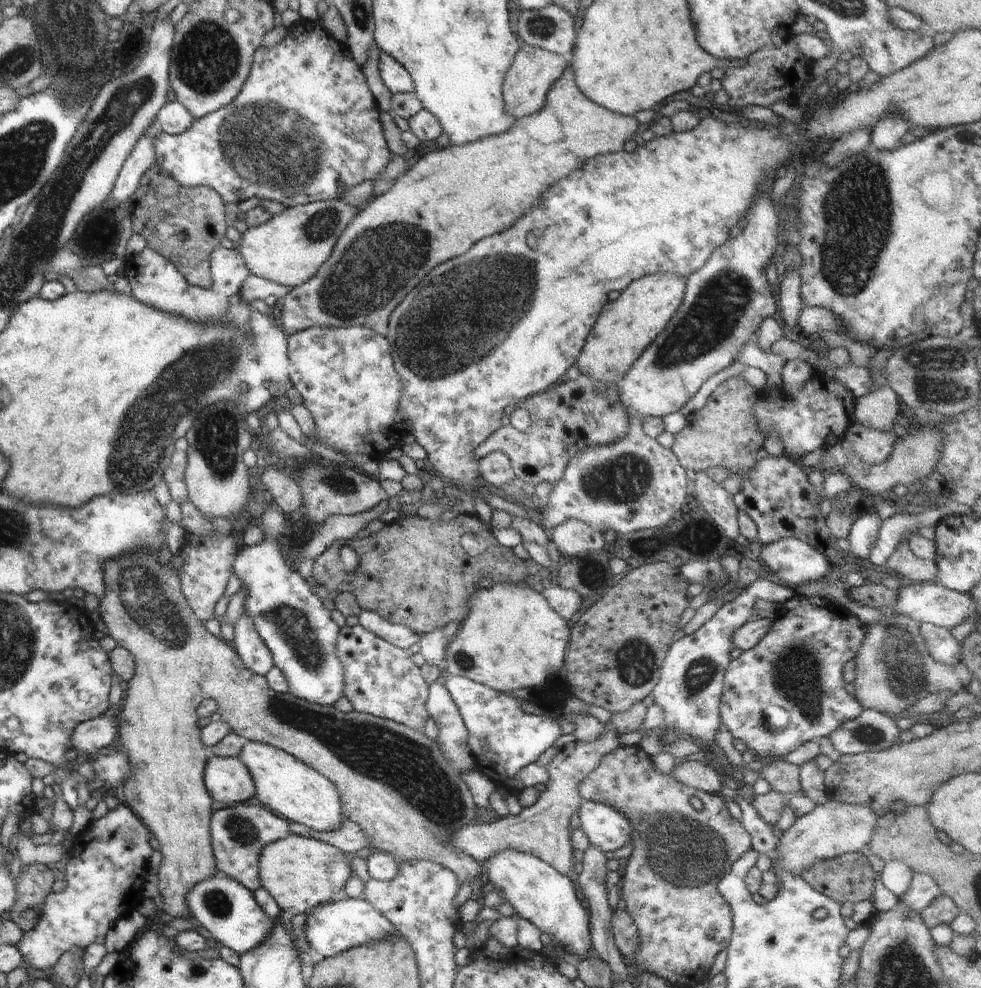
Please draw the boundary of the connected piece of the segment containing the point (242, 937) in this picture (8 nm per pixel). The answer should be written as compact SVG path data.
M217 872L208 880L196 884L188 894L188 910L191 917L220 945L237 952L240 957L260 948L276 926L277 920L270 918L256 903L253 893L240 886L236 880Z

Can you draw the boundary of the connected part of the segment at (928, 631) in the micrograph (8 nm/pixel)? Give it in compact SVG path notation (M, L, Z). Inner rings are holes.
M922 623L920 633L928 653L938 664L956 666L961 662L961 646L948 629Z

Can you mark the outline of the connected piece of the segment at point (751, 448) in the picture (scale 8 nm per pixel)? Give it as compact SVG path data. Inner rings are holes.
M740 376L722 382L708 396L702 410L687 417L686 427L674 435L671 452L680 466L691 475L723 466L726 472L745 475L757 462L757 452L763 448L764 436L758 432L758 422L752 414L752 404L756 404L758 392L746 384Z

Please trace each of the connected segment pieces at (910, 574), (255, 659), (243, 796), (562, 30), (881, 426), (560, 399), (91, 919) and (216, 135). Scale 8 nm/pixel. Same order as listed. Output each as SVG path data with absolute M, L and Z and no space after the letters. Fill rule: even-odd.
M904 538L887 560L888 568L914 583L939 583L938 568L934 562L924 562L910 550L907 538Z
M244 610L240 618L234 624L234 638L232 638L236 653L244 662L244 665L261 676L265 676L273 666L272 654L258 637L258 632L254 630L252 618Z
M209 754L204 770L204 785L217 807L251 802L256 792L252 774L239 756L218 757Z
M556 4L542 9L522 10L518 18L518 37L528 44L571 57L575 44L574 18Z
M888 384L880 386L867 396L855 400L853 418L868 428L888 432L894 428L894 421L898 418L899 403L897 395Z
M581 374L576 380L562 380L547 391L530 396L523 404L532 420L524 432L511 425L502 426L474 448L478 460L495 451L504 452L521 484L528 483L534 487L548 482L555 485L562 480L568 462L584 452L584 448L616 444L616 440L628 436L629 416L618 402L617 384L602 384Z
M123 800L104 818L92 819L74 837L67 850L70 858L63 876L66 888L62 892L51 892L39 925L25 932L16 947L27 967L40 970L55 967L72 948L86 949L93 943L104 942L104 936L115 926L114 922L129 916L130 908L134 910L142 900L142 884L149 875L146 864L152 854L148 842L148 828Z
M301 19L292 24L285 38L272 46L272 48L262 48L256 52L253 58L250 75L243 85L242 91L236 96L236 99L227 106L204 116L203 118L192 118L192 126L182 132L182 134L167 134L161 131L154 142L154 152L156 154L156 166L160 166L162 172L166 172L168 176L172 176L180 186L208 186L216 190L225 204L239 204L249 199L259 198L261 200L272 200L279 202L285 207L294 207L312 203L316 201L330 201L340 198L342 188L352 188L365 181L374 181L378 179L390 162L390 150L384 140L382 132L382 122L380 122L380 111L376 108L374 96L371 94L364 72L350 55L345 44L337 42L327 31L318 24L317 21L306 21ZM296 118L306 118L314 124L314 132L320 136L312 136L312 128L308 128L308 124L300 124L300 120Z

